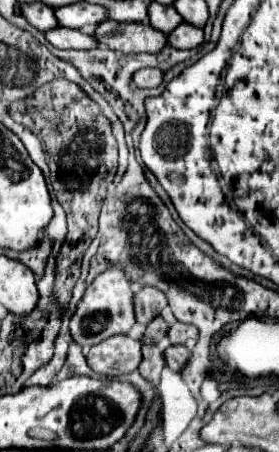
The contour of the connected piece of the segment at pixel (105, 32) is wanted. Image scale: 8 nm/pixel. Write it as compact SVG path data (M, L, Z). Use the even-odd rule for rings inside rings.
M107 19L97 27L97 39L121 53L159 53L167 45L167 33L157 31L149 23L117 23L113 19Z

